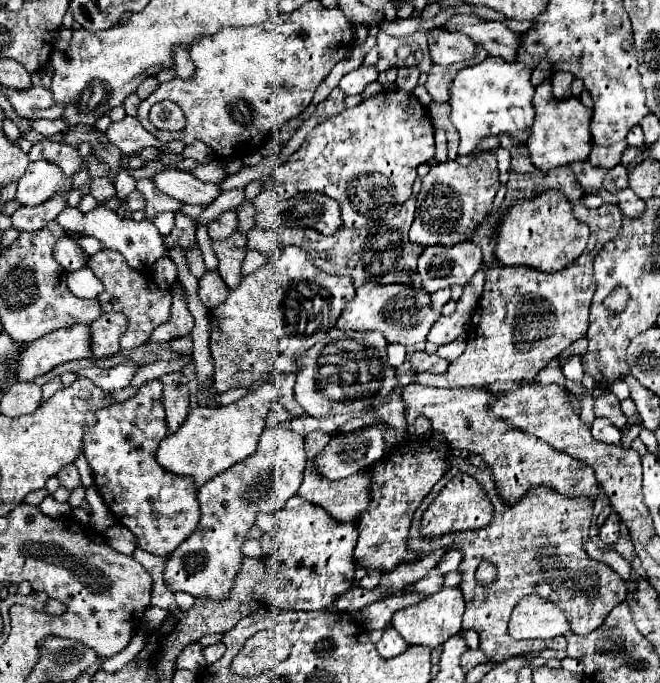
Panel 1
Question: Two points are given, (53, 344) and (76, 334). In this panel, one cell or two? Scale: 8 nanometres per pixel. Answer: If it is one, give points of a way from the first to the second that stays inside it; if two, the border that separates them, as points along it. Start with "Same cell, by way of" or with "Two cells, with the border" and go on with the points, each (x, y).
Same cell, by way of (64, 344)

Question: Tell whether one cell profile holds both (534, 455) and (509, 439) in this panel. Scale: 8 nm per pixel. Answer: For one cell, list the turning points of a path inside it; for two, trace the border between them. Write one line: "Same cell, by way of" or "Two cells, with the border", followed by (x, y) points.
Same cell, by way of (522, 444)

